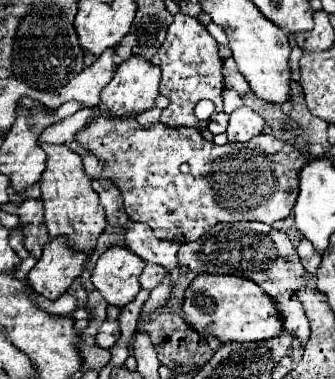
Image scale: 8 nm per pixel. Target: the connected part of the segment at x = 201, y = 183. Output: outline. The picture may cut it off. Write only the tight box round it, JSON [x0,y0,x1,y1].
[76,115,308,243]

